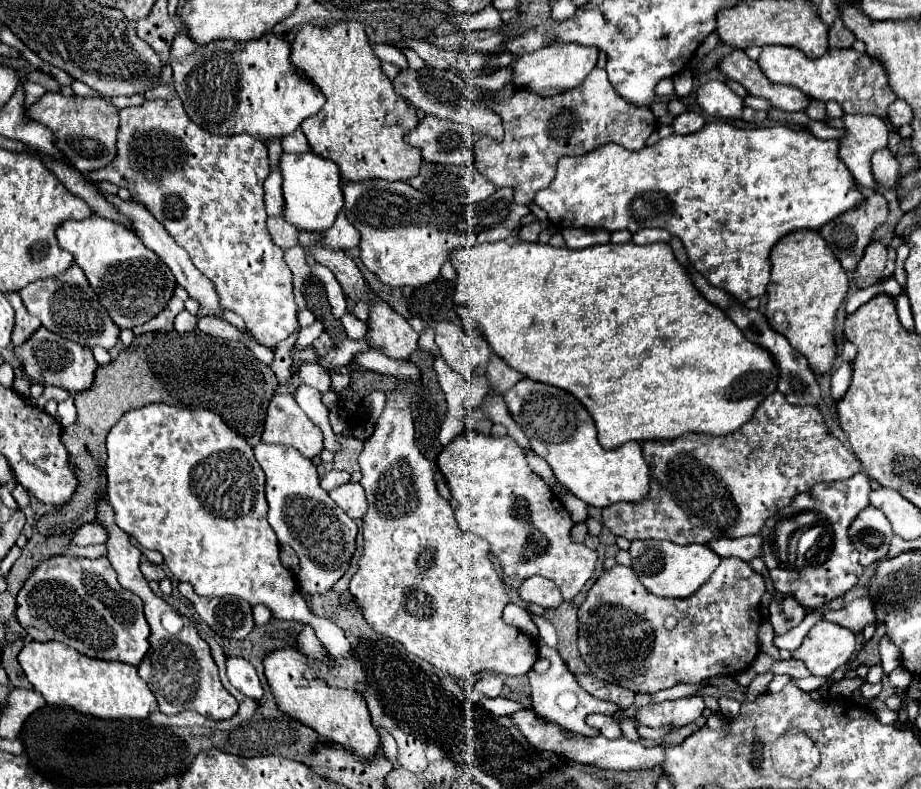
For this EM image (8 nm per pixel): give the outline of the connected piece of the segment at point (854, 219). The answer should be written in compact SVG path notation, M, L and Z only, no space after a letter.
M857 184L857 188L861 190L861 194L863 194L863 198L865 198L863 204L859 204L857 208L853 208L853 210L841 214L841 216L837 216L837 218L833 218L831 222L827 222L827 224L819 230L821 236L827 240L829 248L833 250L835 258L841 262L841 266L843 266L845 270L853 270L853 268L857 266L857 262L861 260L863 250L865 250L867 244L871 242L871 236L873 236L875 228L881 226L881 224L885 222L885 218L887 218L887 202L885 202L885 198L883 198L879 192L873 192L871 188L865 188L865 186L861 186L861 184Z

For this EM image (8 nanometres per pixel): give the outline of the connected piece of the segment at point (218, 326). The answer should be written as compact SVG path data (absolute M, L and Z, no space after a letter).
M199 318L197 330L205 332L209 336L223 338L223 340L239 340L241 338L241 332L235 326L231 326L225 320L219 320L219 318Z

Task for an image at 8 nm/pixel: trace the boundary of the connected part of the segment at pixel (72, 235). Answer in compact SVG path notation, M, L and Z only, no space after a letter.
M93 214L85 220L63 222L55 230L55 236L59 246L73 254L75 262L85 272L89 286L101 298L101 304L119 328L145 324L157 316L173 296L175 278L171 270L127 226Z

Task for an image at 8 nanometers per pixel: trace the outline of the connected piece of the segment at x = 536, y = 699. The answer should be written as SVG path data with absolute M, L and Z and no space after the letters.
M537 636L537 642L539 642L539 646L541 646L541 650L543 650L543 656L547 656L547 658L551 660L551 666L549 666L549 670L547 670L545 674L535 674L535 672L531 672L531 670L527 672L527 678L529 678L529 682L531 682L533 708L537 708L539 714L545 714L545 718L557 722L557 724L566 730L577 734L585 734L585 736L591 738L598 736L599 731L592 731L591 728L585 724L585 718L587 718L591 712L601 712L601 714L611 714L611 716L613 716L613 714L617 714L619 708L617 708L615 704L611 704L611 702L597 700L597 698L593 698L589 692L585 692L585 690L577 684L575 676L569 672L569 668L565 666L565 662L561 660L559 652L557 652L555 648L547 646L541 636Z

